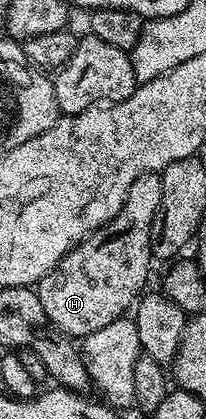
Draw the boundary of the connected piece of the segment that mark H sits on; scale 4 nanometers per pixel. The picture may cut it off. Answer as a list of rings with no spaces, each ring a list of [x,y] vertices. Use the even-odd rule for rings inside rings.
[[[159,173],[140,174],[140,178],[132,182],[124,198],[124,206],[120,206],[117,214],[104,227],[96,229],[91,236],[85,236],[43,280],[38,281],[36,291],[40,298],[40,306],[44,306],[46,317],[64,335],[84,338],[101,327],[108,326],[108,322],[123,319],[131,311],[135,301],[143,295],[142,287],[150,276],[150,264],[152,265],[150,231],[156,218],[156,210],[160,210],[163,191],[164,182]]]

